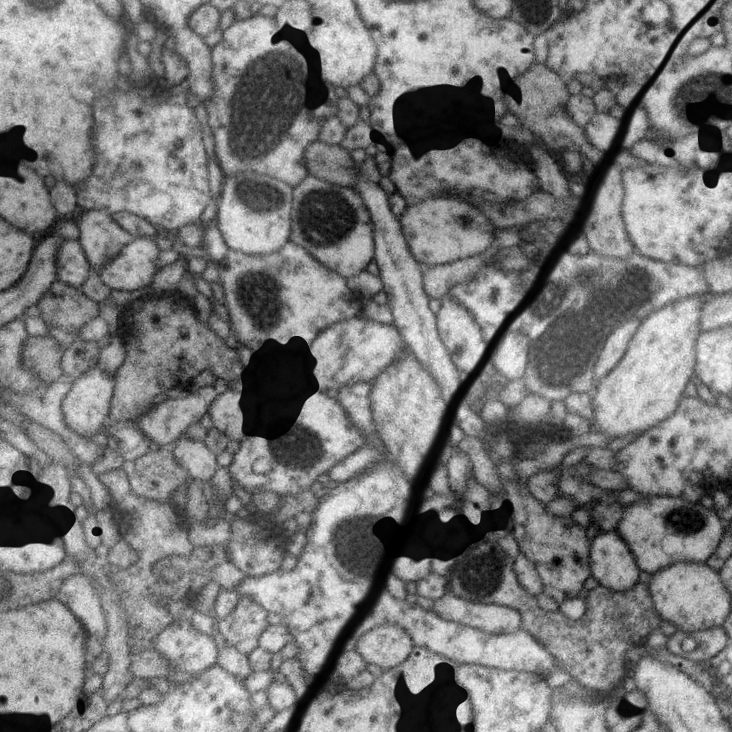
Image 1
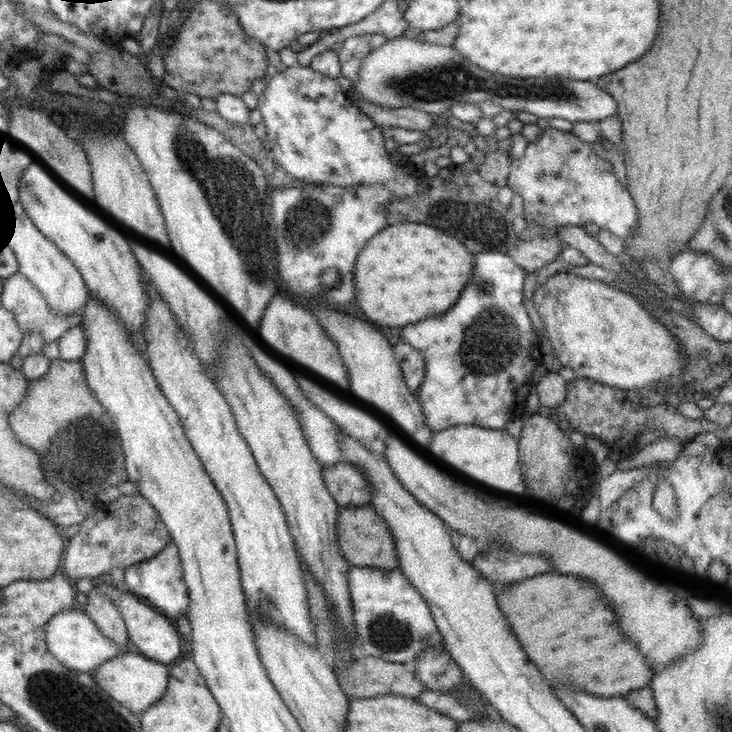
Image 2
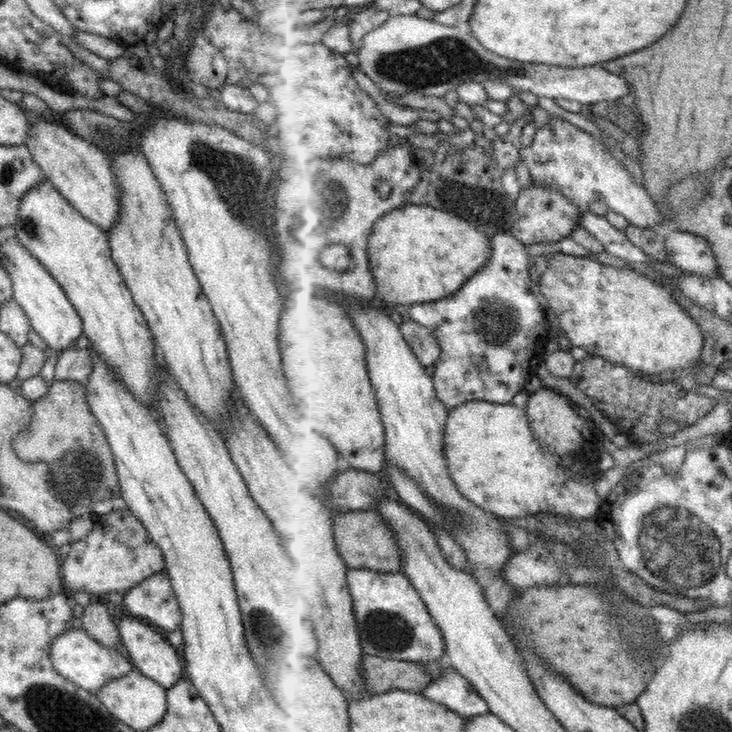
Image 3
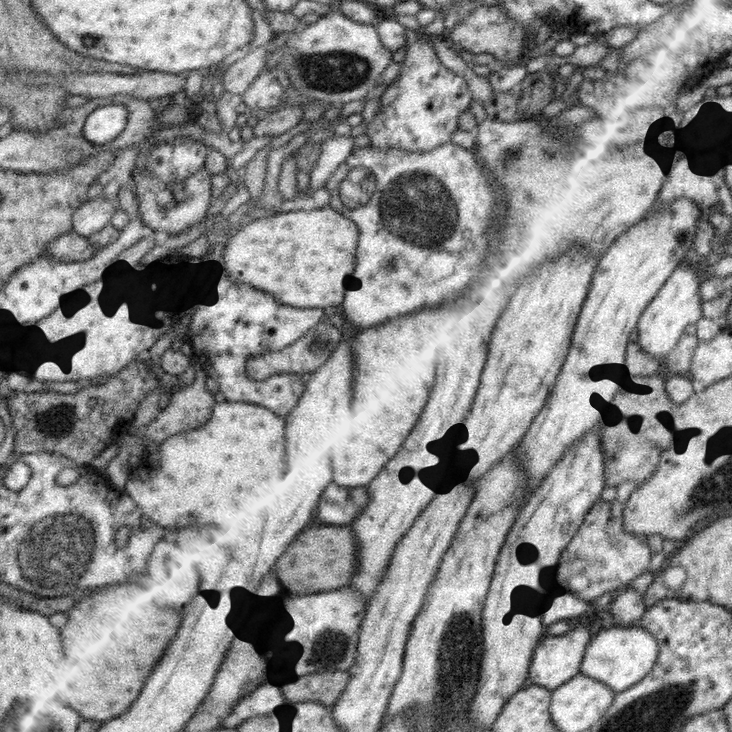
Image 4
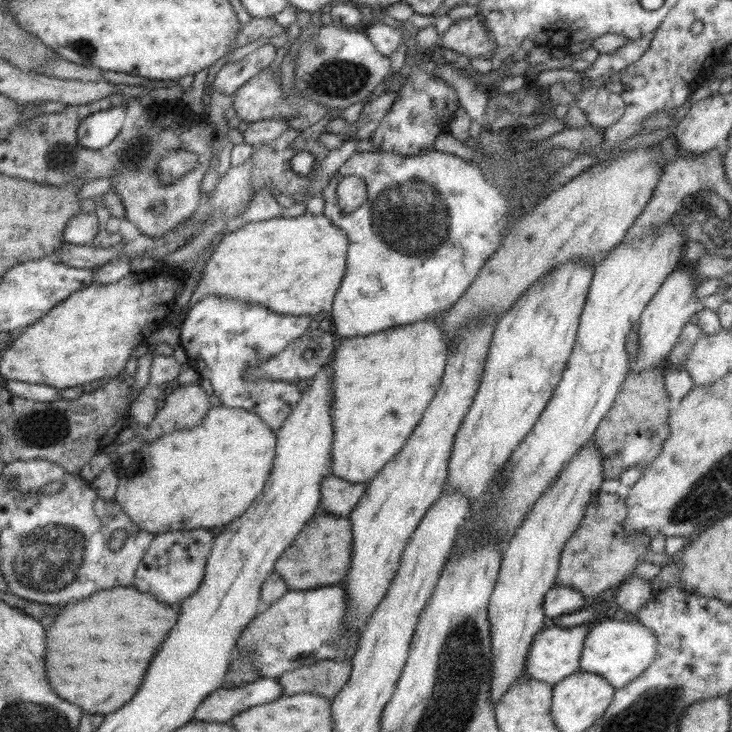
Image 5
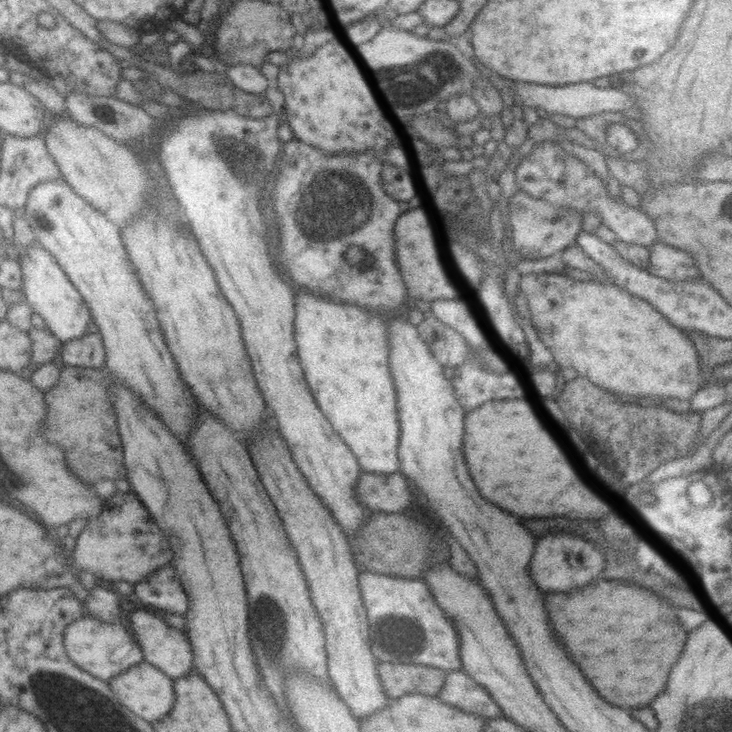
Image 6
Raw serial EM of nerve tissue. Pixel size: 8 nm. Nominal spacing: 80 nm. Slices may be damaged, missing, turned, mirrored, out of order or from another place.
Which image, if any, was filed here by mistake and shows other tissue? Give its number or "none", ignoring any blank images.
1

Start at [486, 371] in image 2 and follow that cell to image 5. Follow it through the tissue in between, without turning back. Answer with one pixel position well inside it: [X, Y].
[223, 337]

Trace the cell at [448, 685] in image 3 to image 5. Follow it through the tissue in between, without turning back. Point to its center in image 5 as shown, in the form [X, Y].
[225, 703]

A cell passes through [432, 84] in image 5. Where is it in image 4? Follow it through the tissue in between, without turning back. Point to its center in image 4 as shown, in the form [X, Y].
[419, 112]

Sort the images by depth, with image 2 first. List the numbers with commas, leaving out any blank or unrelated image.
2, 3, 6, 4, 5

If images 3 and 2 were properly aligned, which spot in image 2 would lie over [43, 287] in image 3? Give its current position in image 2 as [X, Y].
[53, 262]

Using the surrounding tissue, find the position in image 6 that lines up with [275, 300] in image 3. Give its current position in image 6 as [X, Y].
[285, 283]

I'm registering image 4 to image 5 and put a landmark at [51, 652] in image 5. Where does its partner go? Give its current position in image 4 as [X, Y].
[59, 647]

